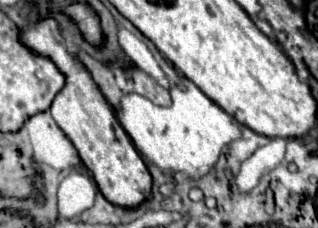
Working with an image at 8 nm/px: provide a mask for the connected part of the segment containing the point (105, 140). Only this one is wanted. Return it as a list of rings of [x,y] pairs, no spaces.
[[[52,18],[32,22],[32,24],[28,24],[26,30],[22,28],[20,38],[28,48],[36,50],[42,56],[52,58],[52,62],[66,76],[66,86],[54,98],[50,112],[52,112],[54,120],[60,124],[60,128],[64,130],[64,134],[70,138],[74,148],[78,150],[84,166],[92,172],[100,192],[106,196],[108,202],[112,202],[116,206],[124,206],[128,210],[138,208],[152,194],[150,170],[144,164],[142,156],[138,154],[132,140],[128,140],[128,134],[124,132],[122,124],[116,120],[114,110],[104,100],[104,96],[96,88],[94,80],[86,72],[86,68],[74,56],[68,54],[64,40],[58,34],[56,22]]]

